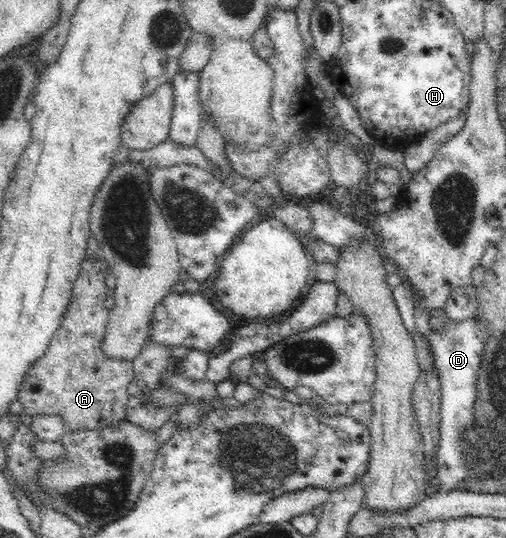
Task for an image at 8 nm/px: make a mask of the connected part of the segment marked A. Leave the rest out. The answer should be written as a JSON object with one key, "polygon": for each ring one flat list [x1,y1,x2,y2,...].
{"polygon":[[102,255,94,260,85,256,81,264,81,271,73,288,72,299,61,317,60,325,46,347,43,357,29,366,24,379,20,381,16,401,20,401,23,411,30,416,44,413,44,415,60,415,66,421,70,431,97,430,126,419,131,407,128,405,130,394,128,385,135,381,132,360,116,360,108,358,103,351,103,337,108,323,108,308,105,301,108,297,108,287,105,283,110,265]]}

